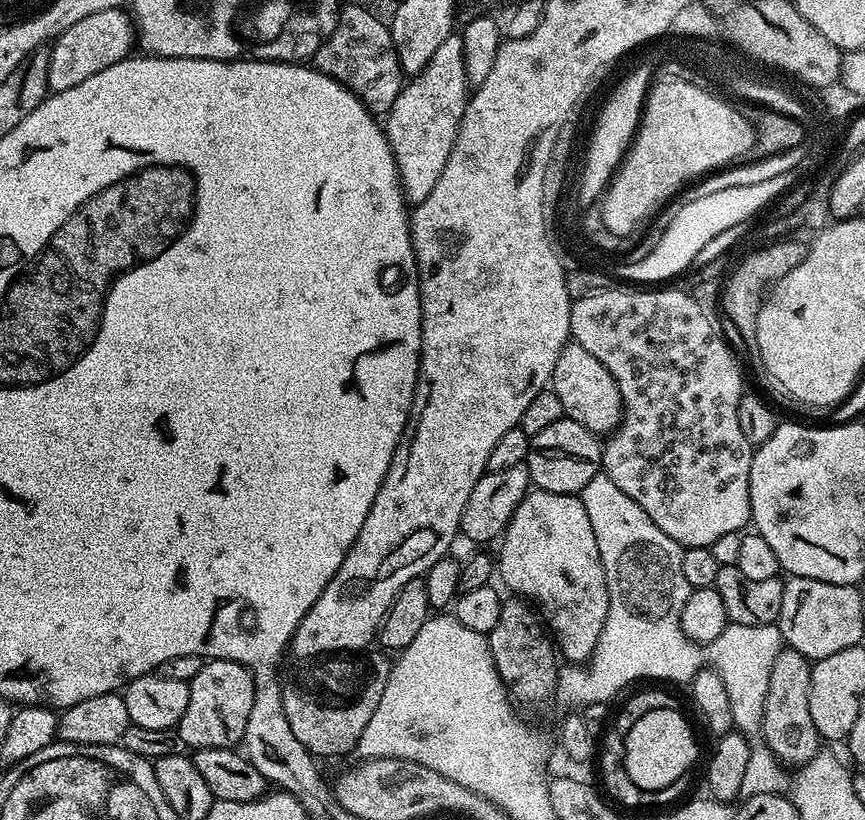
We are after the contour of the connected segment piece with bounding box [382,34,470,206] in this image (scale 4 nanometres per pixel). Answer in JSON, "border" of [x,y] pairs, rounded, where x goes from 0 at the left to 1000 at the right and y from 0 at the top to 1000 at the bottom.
{"border":[[[524,41],[506,56],[506,61],[502,61],[502,71],[497,71],[495,79],[468,101],[455,129],[446,138],[442,155],[449,165],[451,183],[458,189],[462,226],[473,250],[487,249],[492,237],[502,232],[506,217],[511,217],[516,193],[520,193],[520,183],[525,183],[525,173],[529,168],[542,116],[536,46]]]}

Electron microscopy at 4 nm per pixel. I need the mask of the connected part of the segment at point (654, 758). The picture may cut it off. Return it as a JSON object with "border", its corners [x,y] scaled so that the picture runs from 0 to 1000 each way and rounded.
{"border":[[[785,862],[751,866],[747,871],[742,871],[742,876],[738,876],[738,880],[733,880],[733,885],[728,885],[728,895],[724,895],[721,934],[729,952],[742,963],[751,966],[765,963],[775,959],[777,954],[784,952],[784,949],[801,940],[800,930],[805,927],[805,898],[800,894],[794,876],[786,867]]]}

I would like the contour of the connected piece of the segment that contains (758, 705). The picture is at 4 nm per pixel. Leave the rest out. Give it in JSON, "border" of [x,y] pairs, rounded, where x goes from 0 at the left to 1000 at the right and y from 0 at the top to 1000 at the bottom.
{"border":[[[843,760],[840,768],[830,773],[824,785],[817,787],[816,795],[823,804],[820,805],[822,813],[837,828],[844,846],[847,884],[861,895],[879,891],[881,861],[886,861],[886,837],[890,837],[890,817],[895,813],[895,802],[899,802],[903,789],[902,768],[897,761],[858,763]]]}

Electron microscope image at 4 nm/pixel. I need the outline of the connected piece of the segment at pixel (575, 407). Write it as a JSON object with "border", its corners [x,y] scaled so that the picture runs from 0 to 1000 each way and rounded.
{"border":[[[658,417],[650,432],[645,432],[636,476],[645,480],[653,509],[668,515],[668,520],[677,520],[677,524],[683,527],[706,529],[712,526],[721,507],[714,466],[710,466],[705,451],[701,451],[701,446],[696,446],[696,441],[691,441],[691,437],[682,432],[682,427],[673,427],[673,422],[665,417]]]}

